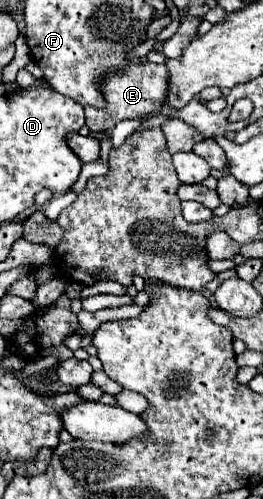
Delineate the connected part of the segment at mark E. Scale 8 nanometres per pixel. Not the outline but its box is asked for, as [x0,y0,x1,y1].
[85,64,169,132]

